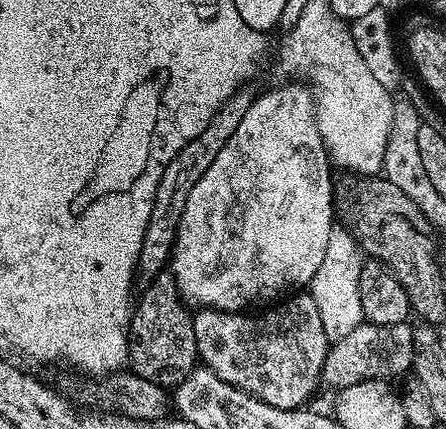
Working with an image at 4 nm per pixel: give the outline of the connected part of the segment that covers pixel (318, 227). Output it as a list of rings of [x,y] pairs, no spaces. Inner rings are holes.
[[[285,81],[282,87],[277,87],[274,91],[265,91],[262,95],[260,92],[254,98],[251,109],[247,109],[243,121],[239,121],[235,133],[227,137],[227,145],[219,149],[219,157],[211,161],[207,173],[199,177],[195,189],[191,189],[191,194],[187,197],[187,206],[183,209],[183,221],[179,221],[177,239],[173,243],[171,256],[171,270],[185,302],[197,309],[214,307],[216,311],[240,311],[248,308],[250,306],[248,303],[273,299],[279,295],[285,297],[298,289],[308,288],[309,282],[313,280],[323,261],[327,241],[331,241],[331,233],[335,226],[335,182],[333,183],[333,175],[329,172],[329,167],[331,168],[331,160],[328,151],[325,150],[323,137],[319,133],[317,107],[313,103],[313,92],[308,86],[301,81]]]

